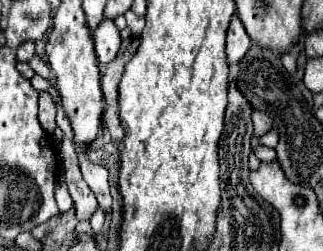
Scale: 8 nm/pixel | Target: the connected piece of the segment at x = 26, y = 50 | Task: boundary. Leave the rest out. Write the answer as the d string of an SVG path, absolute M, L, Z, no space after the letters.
M26 41L26 43L22 43L22 45L18 47L18 51L16 51L16 59L26 63L26 61L32 59L34 53L36 53L36 45L34 45L34 41Z

